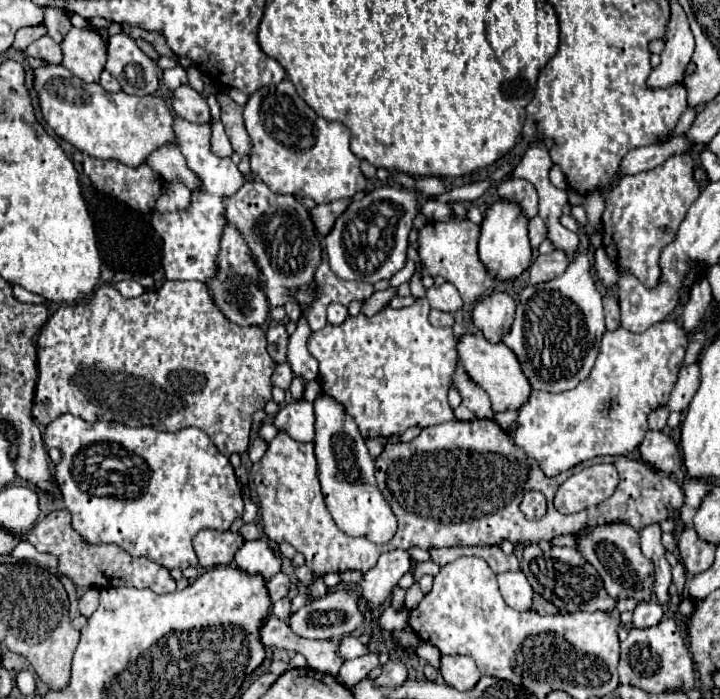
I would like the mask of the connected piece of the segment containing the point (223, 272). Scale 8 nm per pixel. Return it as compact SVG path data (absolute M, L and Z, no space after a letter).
M225 225L221 235L221 247L217 253L217 273L215 277L207 279L207 289L213 299L213 303L221 309L221 313L239 327L261 327L269 317L269 303L265 297L265 291L259 287L259 267L255 265L249 247L245 241L241 241L241 233L233 229L233 225Z

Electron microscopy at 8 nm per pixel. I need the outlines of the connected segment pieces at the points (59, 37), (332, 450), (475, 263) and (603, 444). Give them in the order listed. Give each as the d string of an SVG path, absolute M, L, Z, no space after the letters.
M45 7L45 25L47 25L47 35L53 37L57 43L61 43L71 29L69 15L63 9L55 7Z
M329 395L315 399L315 457L321 481L321 493L337 527L351 537L367 537L373 543L389 543L397 531L397 519L379 491L375 479L375 463L367 445L357 433L357 425L343 405Z
M451 217L449 221L427 223L419 231L419 255L423 263L421 277L441 275L459 289L465 305L477 303L493 285L493 277L477 257L477 239L479 239L479 227L473 225L469 219Z
M667 319L651 325L643 333L629 333L625 327L607 331L601 341L601 353L595 361L593 373L575 389L565 393L533 391L529 399L519 407L517 429L509 431L511 441L521 447L531 459L535 459L547 477L555 477L561 471L575 467L581 461L597 455L629 455L647 433L647 415L665 405L687 349L687 337L683 329Z

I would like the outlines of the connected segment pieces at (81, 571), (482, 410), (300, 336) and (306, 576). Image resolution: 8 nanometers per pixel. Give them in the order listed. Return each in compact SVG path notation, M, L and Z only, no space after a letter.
M53 511L49 513L41 523L37 523L29 533L27 539L39 553L53 553L59 559L59 573L67 575L75 585L83 587L147 587L155 593L171 593L175 591L175 579L171 577L169 569L163 565L157 565L151 559L135 559L129 553L125 553L117 545L89 545L73 533L73 527L69 525L71 517L69 511Z
M457 365L457 369L455 369L453 387L459 389L459 393L463 397L463 405L467 409L471 409L479 419L491 419L493 417L489 395L469 379L469 375L463 371L461 365Z
M301 305L303 315L297 321L297 329L291 335L289 341L289 353L287 353L287 363L293 371L293 377L301 377L305 379L305 383L317 379L317 359L309 353L307 349L307 341L311 337L311 327L307 323L307 311L311 305Z
M297 567L295 569L295 575L299 577L299 587L301 589L305 589L305 587L309 587L313 581L315 581L315 575L313 575L313 571L309 569L309 567Z

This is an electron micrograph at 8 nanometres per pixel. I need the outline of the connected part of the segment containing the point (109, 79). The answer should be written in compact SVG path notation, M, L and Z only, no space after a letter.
M103 71L103 73L101 73L101 77L99 77L99 85L101 85L105 91L113 91L113 93L121 91L121 87L117 85L117 79L115 79L109 71Z

